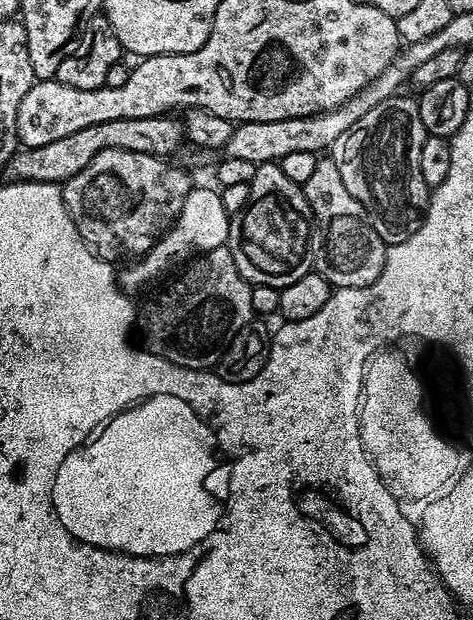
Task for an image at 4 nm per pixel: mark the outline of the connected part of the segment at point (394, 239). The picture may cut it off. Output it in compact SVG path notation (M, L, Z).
M395 96L376 104L372 112L365 114L364 120L348 128L348 132L344 132L344 136L340 136L340 140L336 140L328 151L348 192L352 192L356 200L360 200L360 204L366 209L366 215L370 217L372 228L376 228L380 240L384 240L387 246L408 240L408 236L412 236L412 232L420 228L428 201L428 187L420 170L420 152L427 137L424 120L420 120L417 101L413 97L402 97Z

